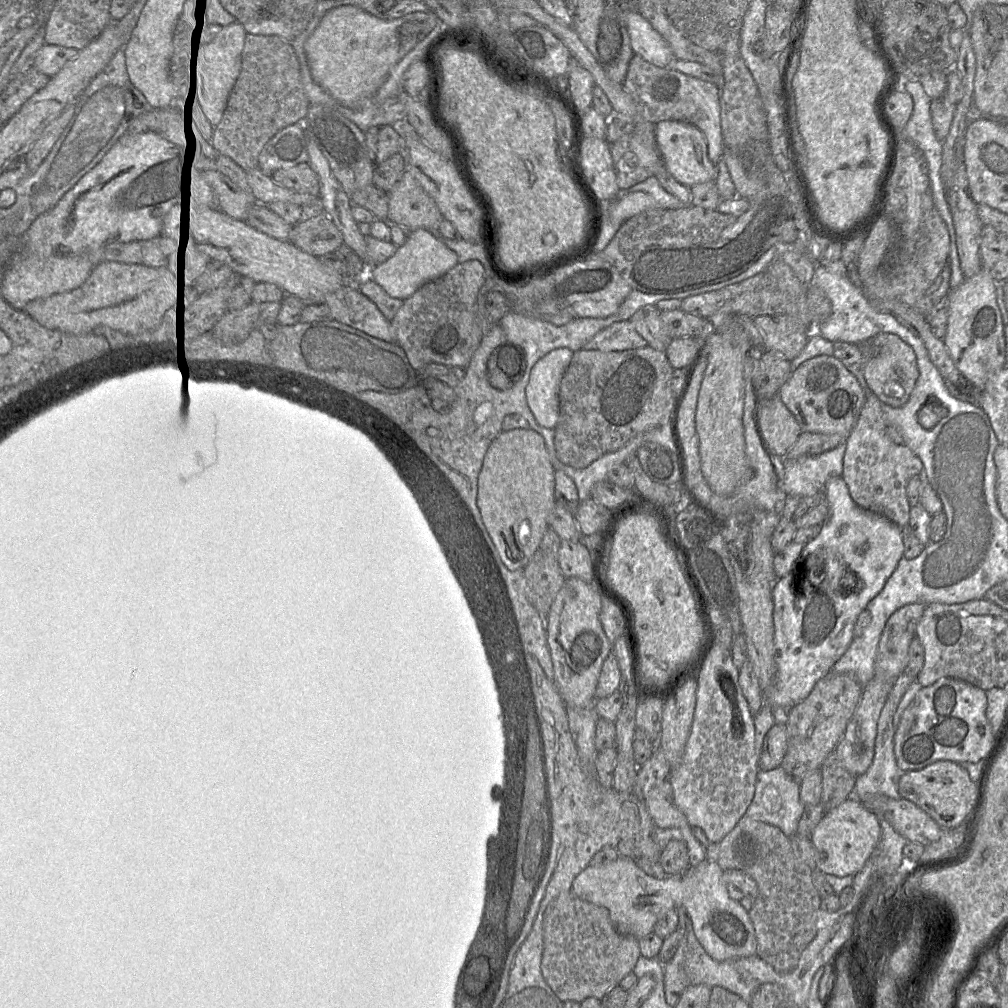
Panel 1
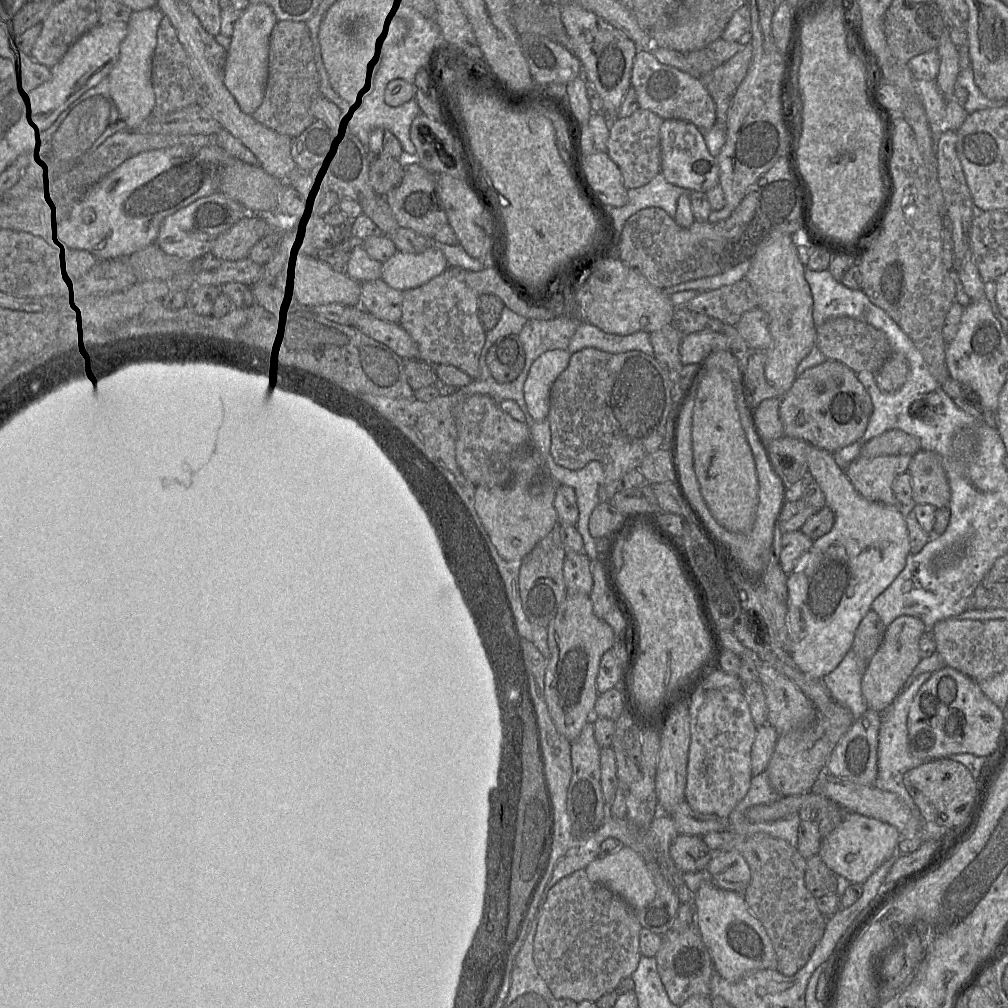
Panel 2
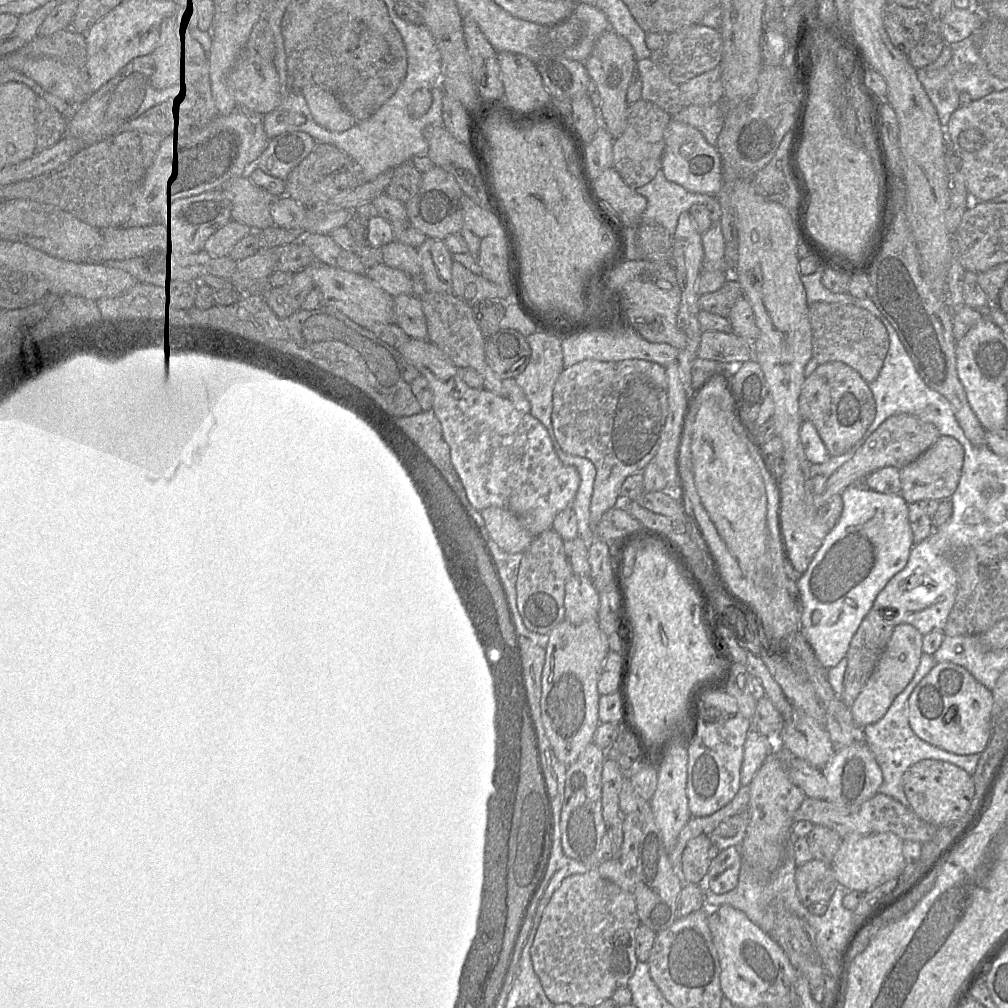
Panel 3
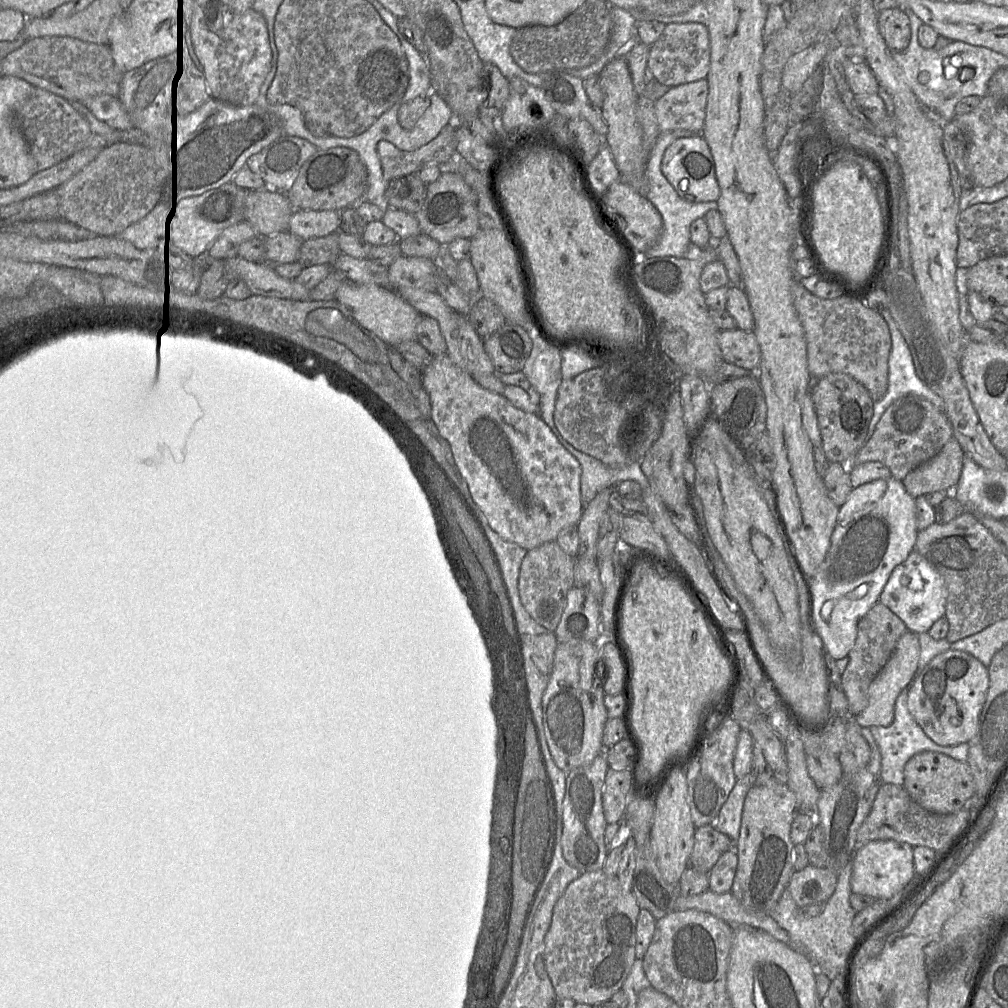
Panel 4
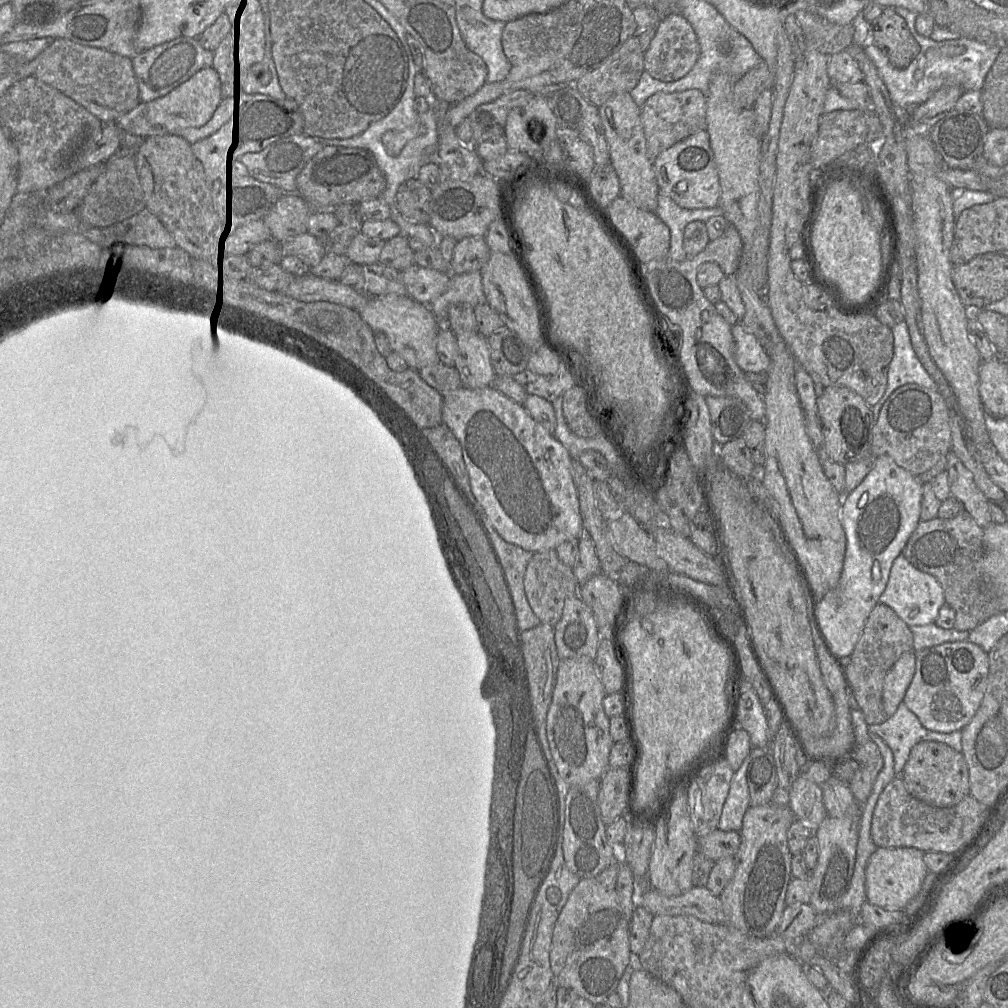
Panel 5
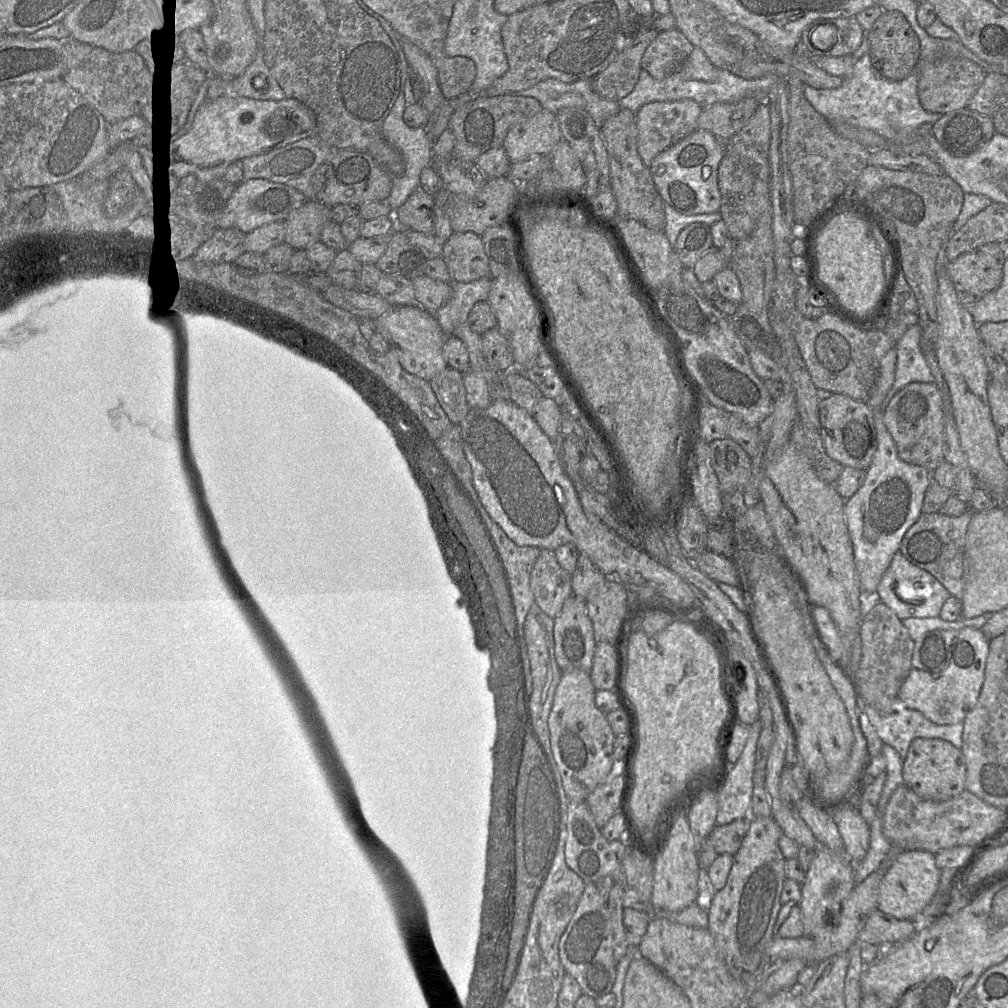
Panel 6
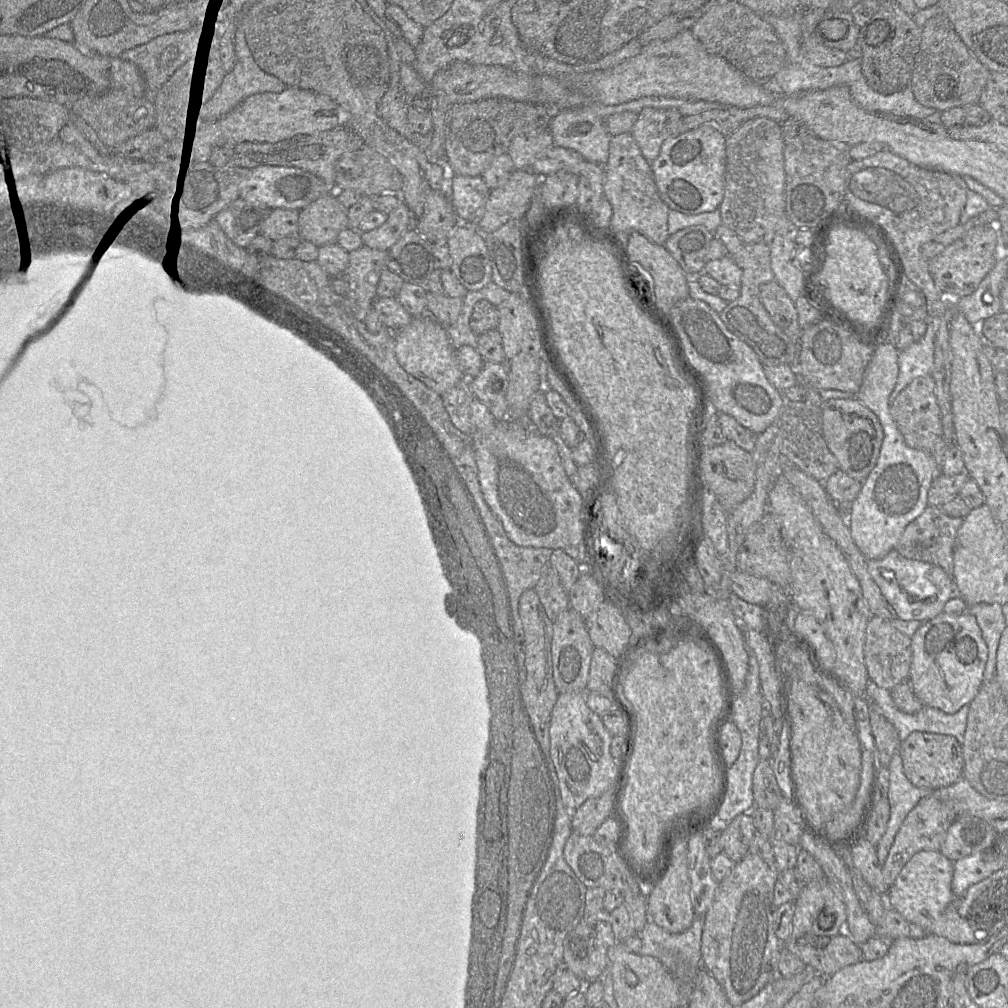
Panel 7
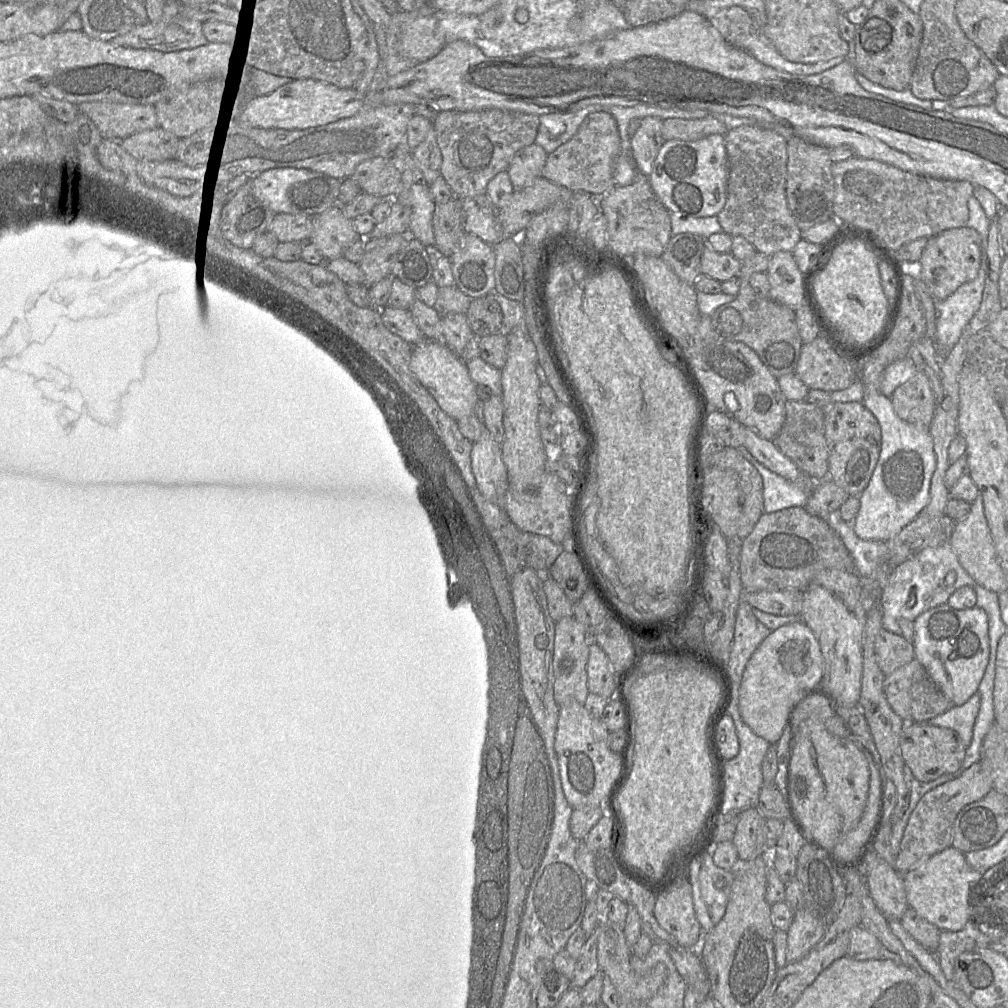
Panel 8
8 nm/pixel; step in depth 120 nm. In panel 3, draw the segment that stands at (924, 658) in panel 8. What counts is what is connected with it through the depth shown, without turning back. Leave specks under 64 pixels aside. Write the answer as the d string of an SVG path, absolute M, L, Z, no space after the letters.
M951 662L937 663L917 684L908 698L908 719L913 732L923 741L955 754L981 753L991 736L991 690L978 682L965 668Z

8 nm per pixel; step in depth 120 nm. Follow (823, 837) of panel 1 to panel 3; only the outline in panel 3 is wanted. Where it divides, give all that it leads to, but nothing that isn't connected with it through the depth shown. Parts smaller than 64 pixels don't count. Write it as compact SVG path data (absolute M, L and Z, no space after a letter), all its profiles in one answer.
M892 832L842 836L840 847L831 862L838 883L848 890L867 891L899 876L906 866L902 854L903 842Z

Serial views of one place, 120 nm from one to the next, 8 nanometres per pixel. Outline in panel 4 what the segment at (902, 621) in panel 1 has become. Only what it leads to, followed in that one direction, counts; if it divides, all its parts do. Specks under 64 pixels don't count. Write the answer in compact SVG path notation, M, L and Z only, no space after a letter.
M908 630L897 641L891 657L869 687L867 707L855 717L861 727L889 726L893 722L896 699L915 677L920 656L918 635Z

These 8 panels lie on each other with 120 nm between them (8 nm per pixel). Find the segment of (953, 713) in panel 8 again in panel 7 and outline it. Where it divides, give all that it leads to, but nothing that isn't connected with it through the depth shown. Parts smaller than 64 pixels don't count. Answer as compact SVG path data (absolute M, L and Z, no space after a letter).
M871 680L866 686L865 697L869 703L874 703L880 708L885 718L897 730L901 742L912 732L921 731L951 735L960 745L964 744L970 704L964 705L954 714L947 714L929 706L924 706L918 713L907 714L896 707L890 691L879 688Z

